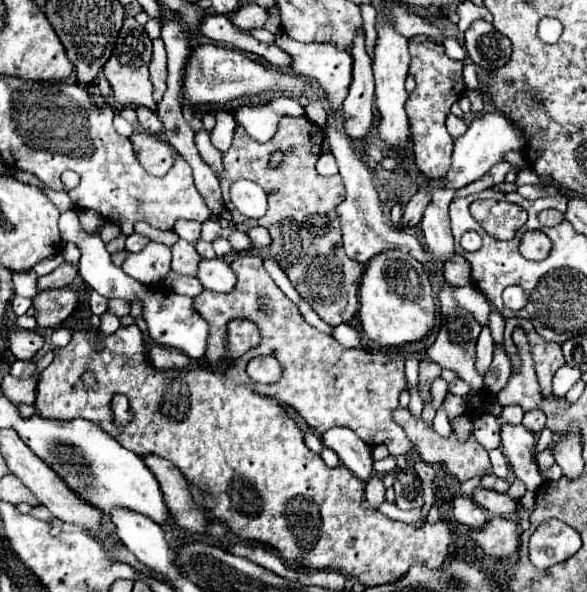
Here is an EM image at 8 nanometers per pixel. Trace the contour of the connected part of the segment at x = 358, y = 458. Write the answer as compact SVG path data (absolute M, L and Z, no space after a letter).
M333 427L321 435L321 441L327 449L333 449L339 455L339 461L349 471L353 471L361 481L369 481L373 475L371 449L351 429Z

